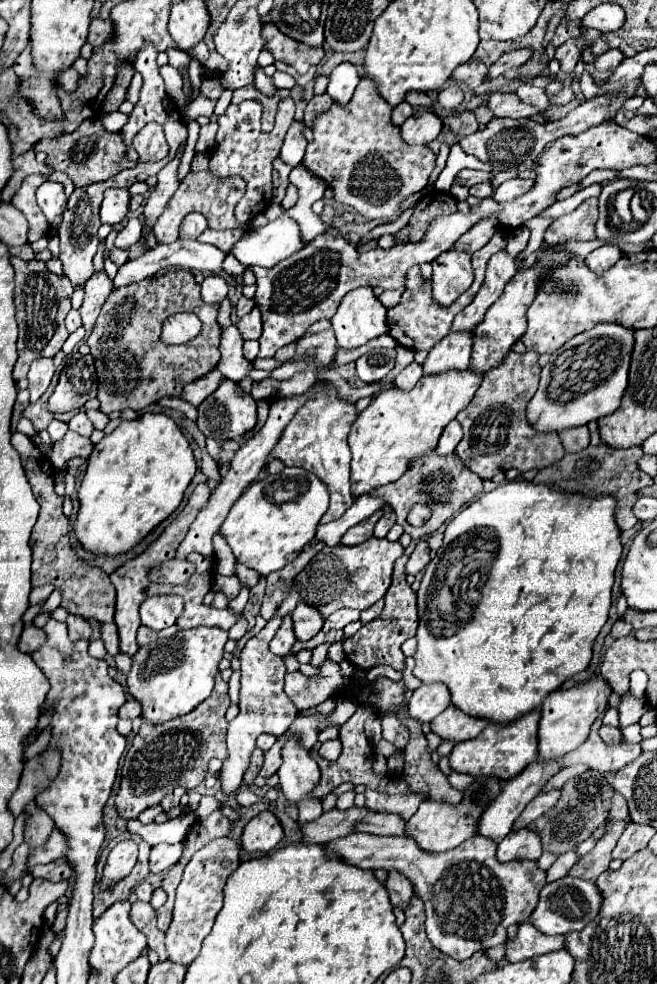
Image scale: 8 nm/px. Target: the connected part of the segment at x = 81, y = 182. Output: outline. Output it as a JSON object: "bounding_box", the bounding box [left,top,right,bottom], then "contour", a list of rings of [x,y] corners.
{"bounding_box":[35,119,133,187],"contour":[[[85,119],[73,133],[61,135],[57,139],[43,139],[35,145],[35,151],[47,153],[47,165],[55,171],[67,173],[75,187],[87,187],[93,183],[107,181],[123,169],[131,169],[133,161],[127,159],[127,147],[121,133],[109,133],[99,119]]]}

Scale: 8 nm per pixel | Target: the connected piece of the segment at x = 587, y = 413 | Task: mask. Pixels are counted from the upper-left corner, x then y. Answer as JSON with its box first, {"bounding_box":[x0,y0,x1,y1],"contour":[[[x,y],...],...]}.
{"bounding_box":[527,323,633,433],"contour":[[[599,323],[591,331],[569,339],[551,355],[551,361],[541,371],[539,389],[527,405],[529,425],[541,433],[559,433],[611,415],[627,387],[631,351],[633,333],[615,323]]]}

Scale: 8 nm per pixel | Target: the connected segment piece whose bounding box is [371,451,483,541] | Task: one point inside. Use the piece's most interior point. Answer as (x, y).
(447, 485)

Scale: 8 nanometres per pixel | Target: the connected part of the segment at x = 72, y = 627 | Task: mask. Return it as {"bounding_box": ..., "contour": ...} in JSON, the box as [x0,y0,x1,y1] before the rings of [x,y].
{"bounding_box":[65,615,91,641],"contour":[[[69,615],[65,623],[67,623],[67,629],[69,629],[69,639],[77,641],[77,639],[89,639],[91,637],[91,627],[85,619],[81,619],[77,615]]]}

